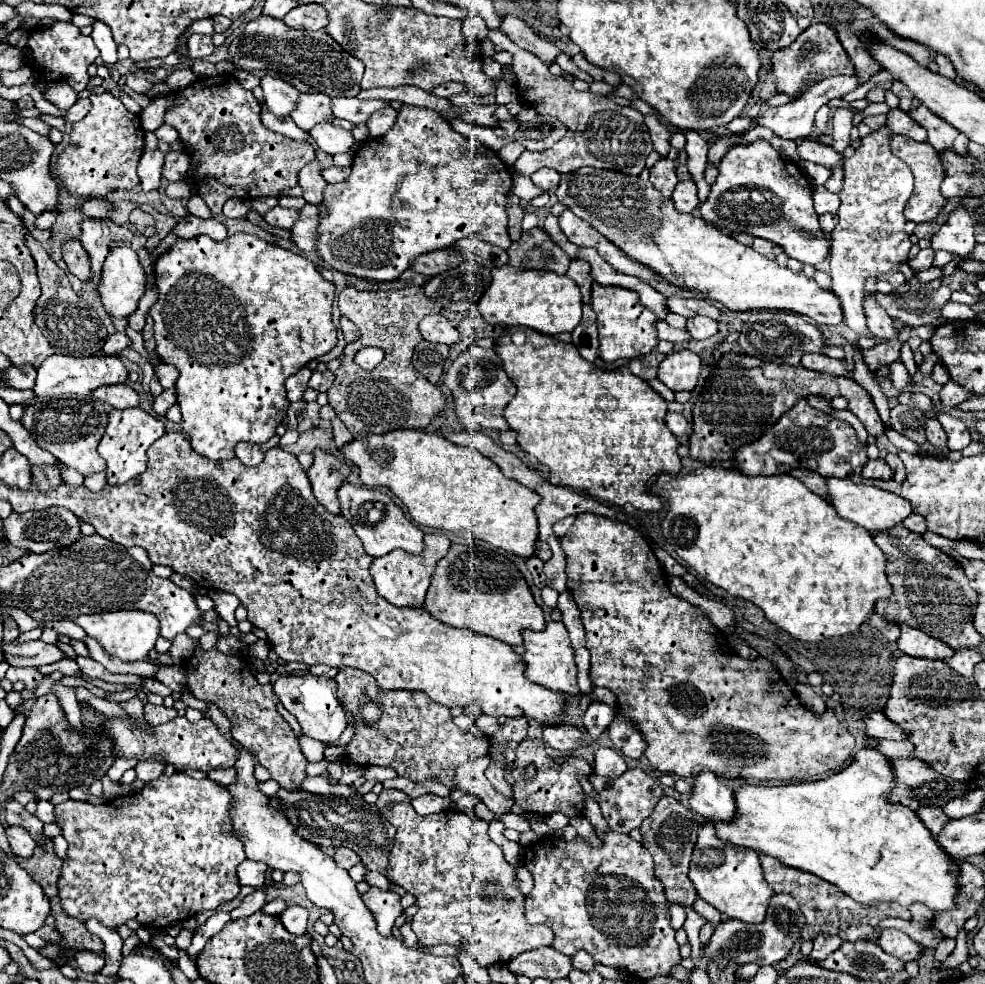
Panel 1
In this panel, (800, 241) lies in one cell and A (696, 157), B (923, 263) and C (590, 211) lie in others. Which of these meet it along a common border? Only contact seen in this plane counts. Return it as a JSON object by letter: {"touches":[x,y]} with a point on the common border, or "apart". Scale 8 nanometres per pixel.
{"A":{"touches":[707,194]},"B":"apart","C":{"touches":[712,225]}}

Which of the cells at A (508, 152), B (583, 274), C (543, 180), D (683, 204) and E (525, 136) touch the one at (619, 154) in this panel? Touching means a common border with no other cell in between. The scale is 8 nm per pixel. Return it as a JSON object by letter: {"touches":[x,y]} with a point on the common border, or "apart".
{"A":{"touches":[517,158]},"B":"apart","C":{"touches":[546,168]},"D":"apart","E":{"touches":[559,140]}}

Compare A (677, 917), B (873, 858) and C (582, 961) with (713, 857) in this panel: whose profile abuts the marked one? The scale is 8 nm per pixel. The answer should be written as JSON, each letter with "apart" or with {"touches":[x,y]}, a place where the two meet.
{"A":"apart","B":{"touches":[731,842]},"C":"apart"}

